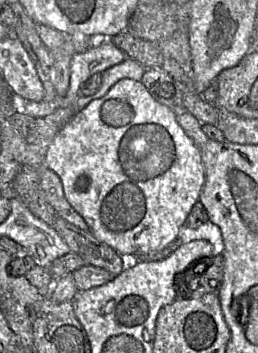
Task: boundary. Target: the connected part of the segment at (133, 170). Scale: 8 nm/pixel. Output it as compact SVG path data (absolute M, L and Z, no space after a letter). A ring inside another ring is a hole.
M123 78L104 96L76 112L56 134L45 154L44 165L59 176L66 200L86 221L88 230L126 258L127 265L139 261L137 256L163 249L179 236L205 183L200 151L178 124L176 114L173 109L157 102L140 81ZM112 98L132 108L133 119L129 124L112 127L102 121L101 106Z

